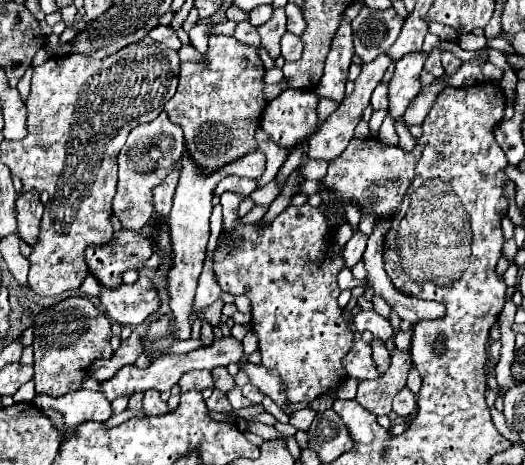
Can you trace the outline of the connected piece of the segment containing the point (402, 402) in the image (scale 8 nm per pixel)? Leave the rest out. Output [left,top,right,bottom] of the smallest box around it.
[392,387,416,417]

